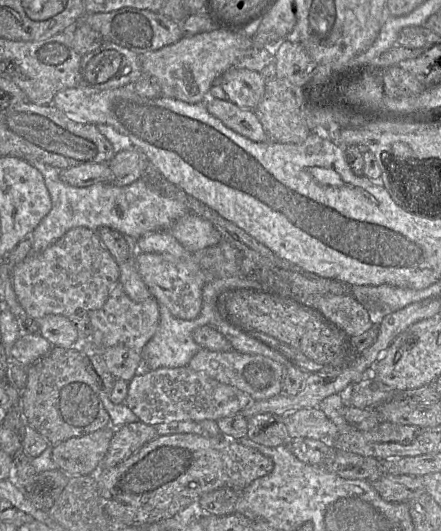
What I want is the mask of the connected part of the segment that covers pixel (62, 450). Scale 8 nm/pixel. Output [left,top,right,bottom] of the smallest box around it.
[52,426,114,476]

